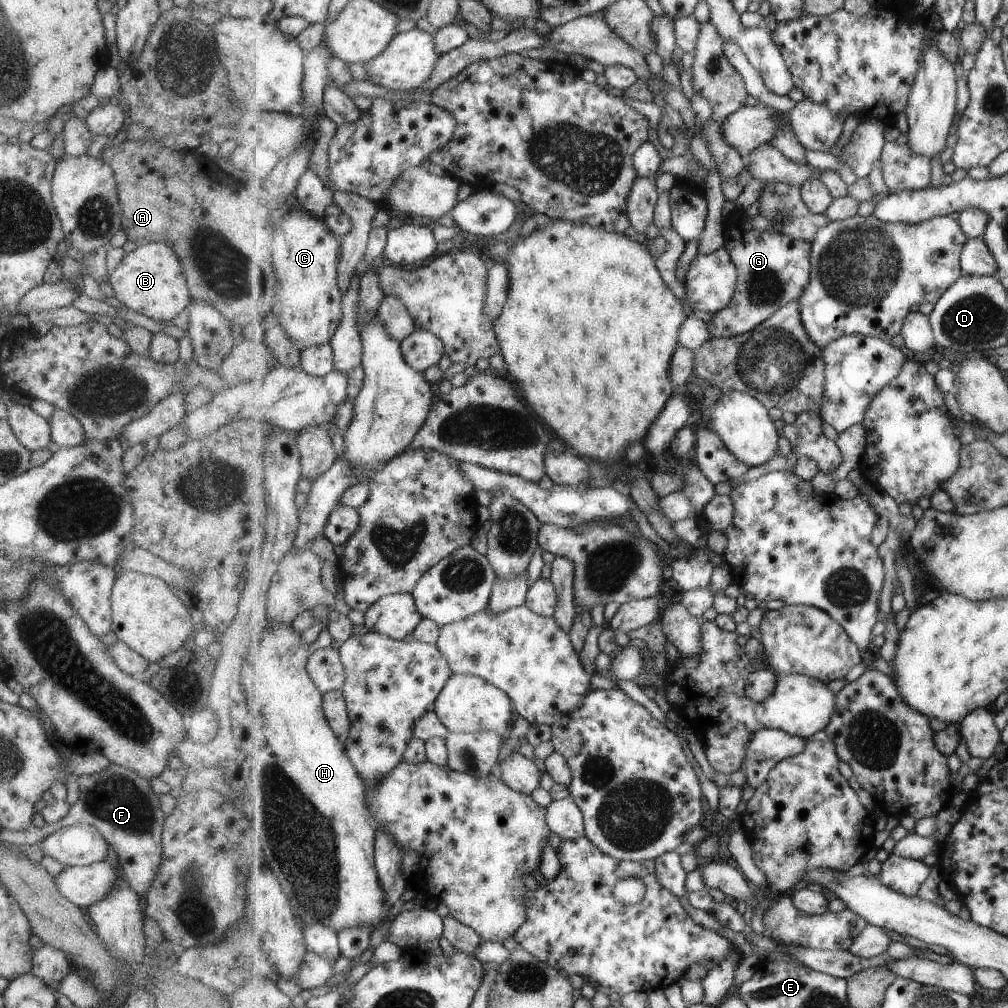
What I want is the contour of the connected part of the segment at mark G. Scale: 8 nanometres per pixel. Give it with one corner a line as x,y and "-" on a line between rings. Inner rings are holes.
727,226
725,247
738,268
738,283
731,302
719,312
713,314
707,322
708,329
713,337
734,337
752,331
780,308
786,307
790,302
796,301
805,292
810,283
814,270
812,265
812,244
805,239
798,239
788,234
767,229
760,231
751,226

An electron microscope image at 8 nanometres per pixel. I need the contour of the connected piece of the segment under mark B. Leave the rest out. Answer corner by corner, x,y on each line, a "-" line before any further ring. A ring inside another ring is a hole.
145,243
125,256
108,274
114,297
122,306
147,318
167,322
190,304
188,288
179,259
163,243

